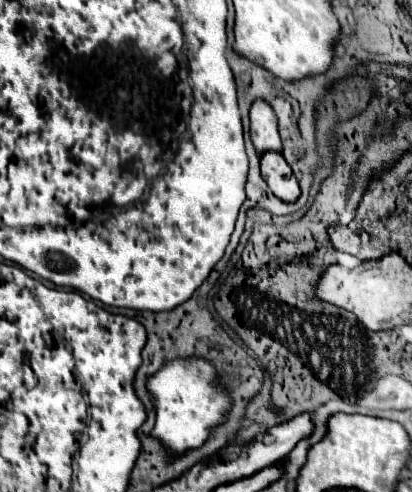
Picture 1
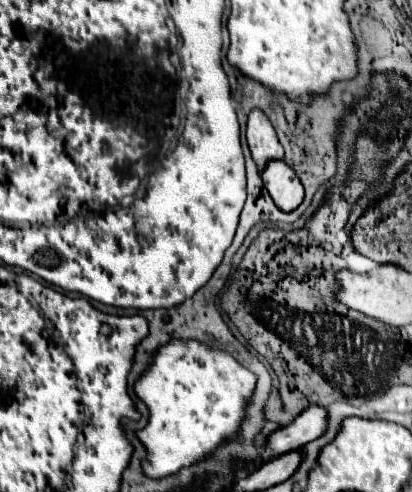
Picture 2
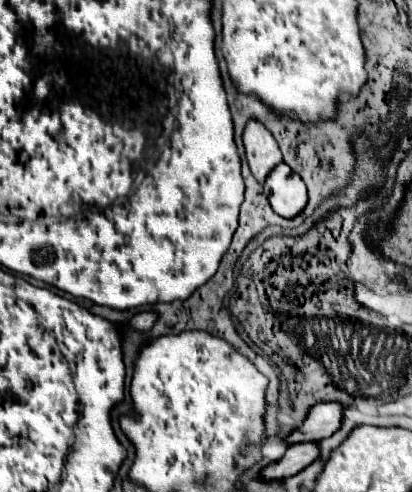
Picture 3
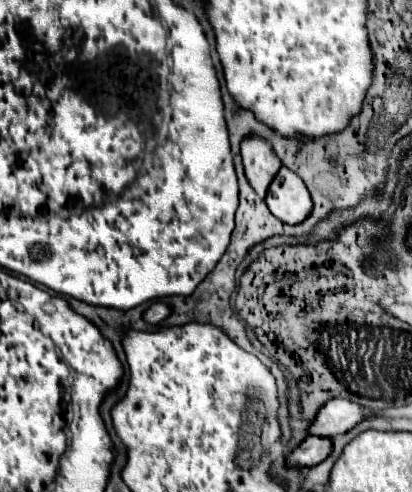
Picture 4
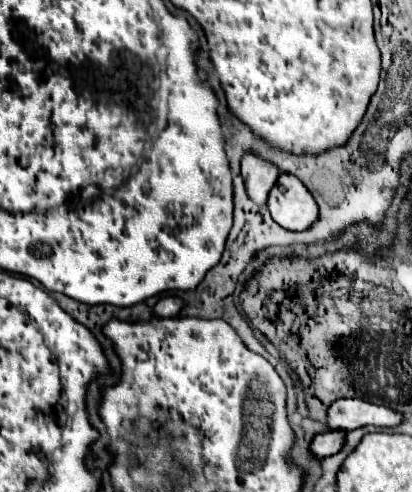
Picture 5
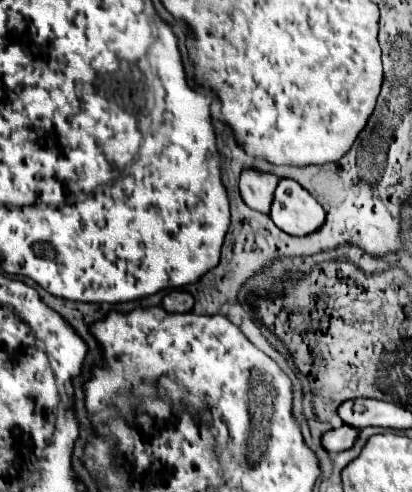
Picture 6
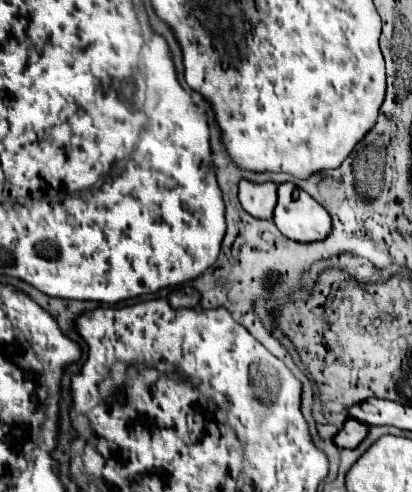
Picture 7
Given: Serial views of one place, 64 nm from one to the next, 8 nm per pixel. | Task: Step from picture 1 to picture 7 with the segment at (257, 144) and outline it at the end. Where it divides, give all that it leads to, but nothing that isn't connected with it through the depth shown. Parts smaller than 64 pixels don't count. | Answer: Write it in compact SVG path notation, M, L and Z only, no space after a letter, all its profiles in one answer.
M240 180L240 204L246 212L256 218L270 218L276 206L276 184L274 182L252 182Z

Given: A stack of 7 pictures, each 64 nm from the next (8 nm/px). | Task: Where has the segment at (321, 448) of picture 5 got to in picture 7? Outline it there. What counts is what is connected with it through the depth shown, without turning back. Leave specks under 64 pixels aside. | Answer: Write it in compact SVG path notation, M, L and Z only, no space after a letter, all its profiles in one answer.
M350 418L344 422L344 428L334 436L334 444L338 448L356 448L364 440L366 432L368 432L366 424L360 424Z

